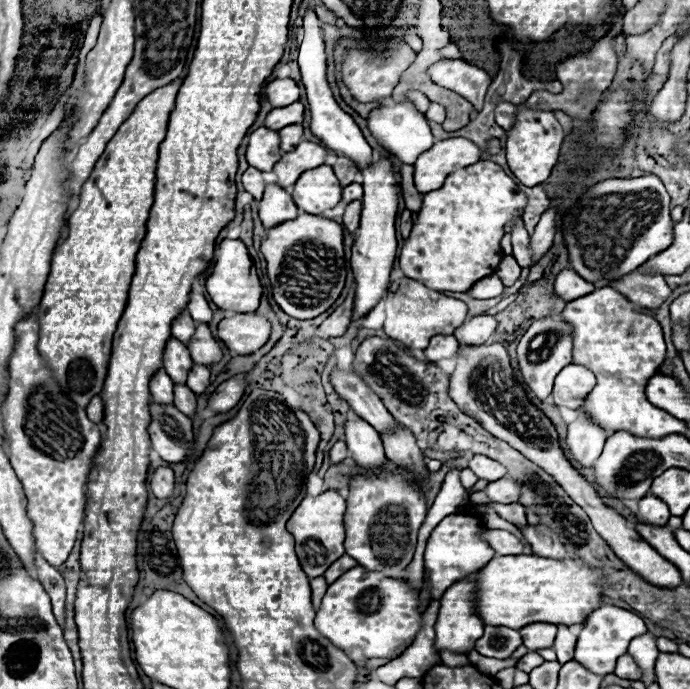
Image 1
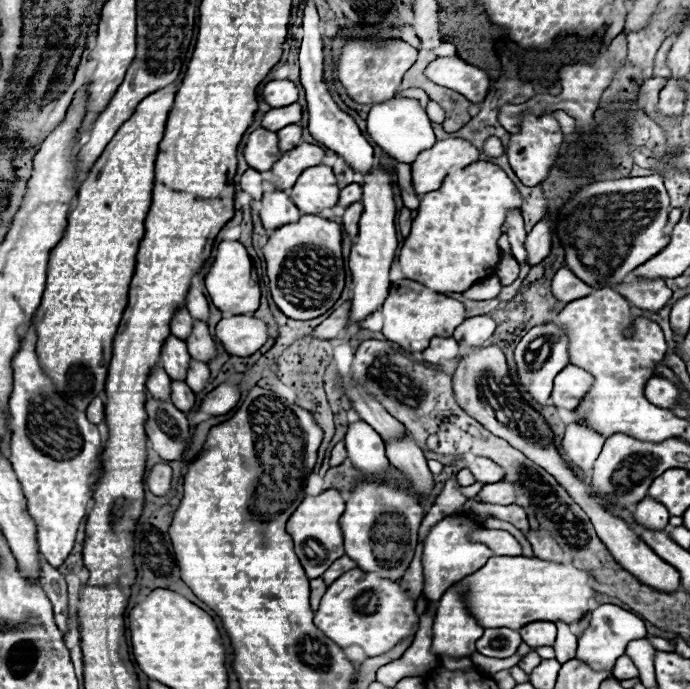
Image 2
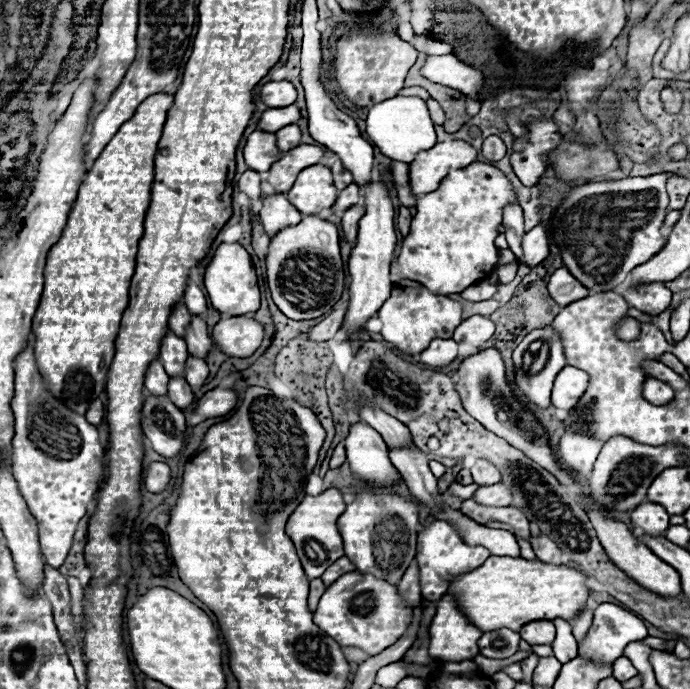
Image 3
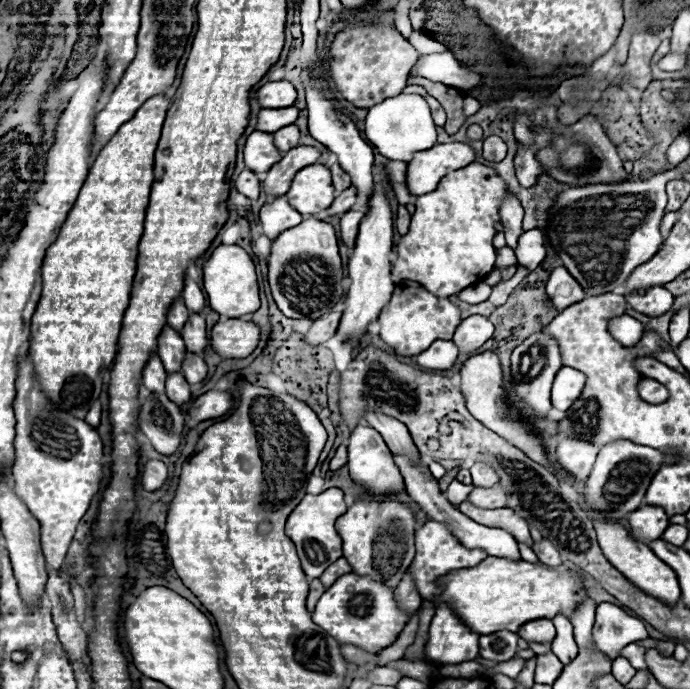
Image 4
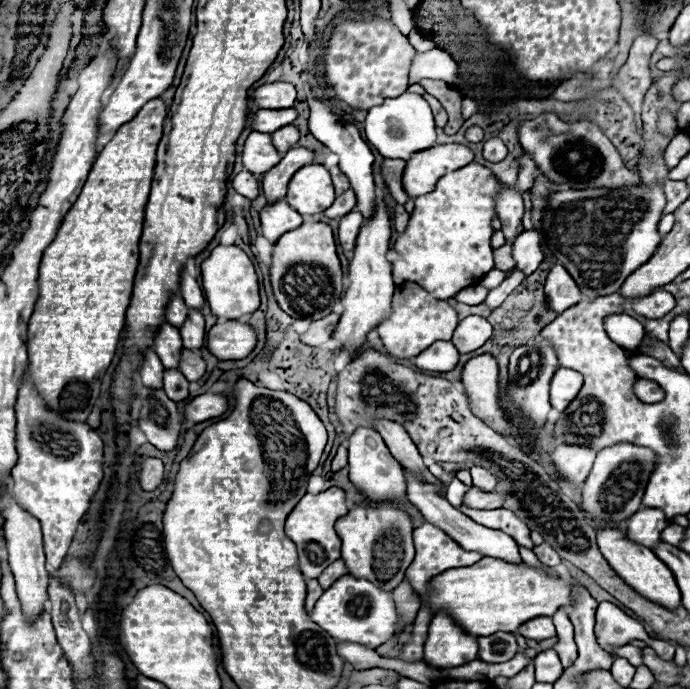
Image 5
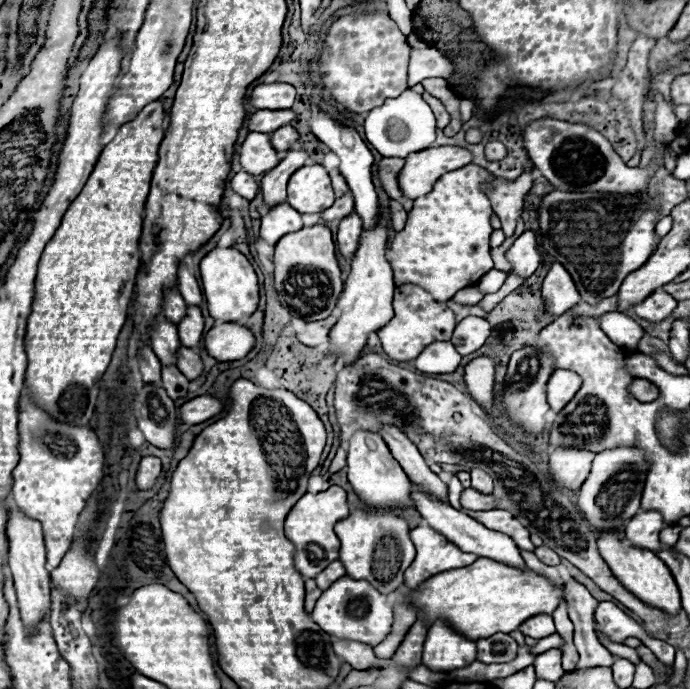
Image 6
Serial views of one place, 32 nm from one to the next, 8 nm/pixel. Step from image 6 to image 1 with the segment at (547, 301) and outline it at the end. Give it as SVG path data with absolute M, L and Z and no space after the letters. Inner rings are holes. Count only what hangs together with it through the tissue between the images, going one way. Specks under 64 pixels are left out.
M562 270L556 276L554 290L556 290L556 294L560 298L564 298L566 302L570 302L570 300L576 300L578 296L586 296L588 292L592 292L594 290L594 284L588 282L588 280L584 280L582 276L578 276L572 270Z

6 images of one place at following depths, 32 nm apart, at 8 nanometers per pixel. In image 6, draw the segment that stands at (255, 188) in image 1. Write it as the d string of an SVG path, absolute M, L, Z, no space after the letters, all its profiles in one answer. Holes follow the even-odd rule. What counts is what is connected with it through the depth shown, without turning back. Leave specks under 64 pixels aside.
M238 172L238 174L232 178L230 186L234 188L236 194L240 194L240 196L246 198L246 200L254 200L256 194L258 194L258 184L256 184L254 176L248 174L248 172Z

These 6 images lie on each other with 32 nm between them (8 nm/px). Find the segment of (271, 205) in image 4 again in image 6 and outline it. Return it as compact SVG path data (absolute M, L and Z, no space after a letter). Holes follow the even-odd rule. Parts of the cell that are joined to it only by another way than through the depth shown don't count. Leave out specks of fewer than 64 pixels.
M286 202L282 204L276 204L274 208L266 210L262 214L262 226L260 226L260 236L270 244L274 246L276 240L280 240L280 236L288 234L288 232L294 232L296 228L304 226L302 224L302 214L296 212L294 208L290 208Z

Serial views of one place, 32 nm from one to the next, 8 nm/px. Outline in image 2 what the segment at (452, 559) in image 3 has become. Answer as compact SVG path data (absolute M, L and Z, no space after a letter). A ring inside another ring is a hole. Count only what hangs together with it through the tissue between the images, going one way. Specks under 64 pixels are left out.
M458 516L458 518L444 518L440 520L424 540L422 552L422 566L424 566L424 594L428 600L440 600L442 594L456 582L468 574L474 574L482 568L494 552L480 542L470 540L470 532L474 530L474 518Z

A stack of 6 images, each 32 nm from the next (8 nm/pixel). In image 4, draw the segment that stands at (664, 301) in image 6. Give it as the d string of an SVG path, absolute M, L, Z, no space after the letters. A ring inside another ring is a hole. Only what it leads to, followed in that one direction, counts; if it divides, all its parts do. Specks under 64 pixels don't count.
M650 286L650 288L642 290L640 294L636 292L636 294L624 294L624 296L626 296L626 302L634 310L638 310L646 316L660 316L660 314L668 312L672 306L672 300L674 300L672 292L668 292L664 286Z

